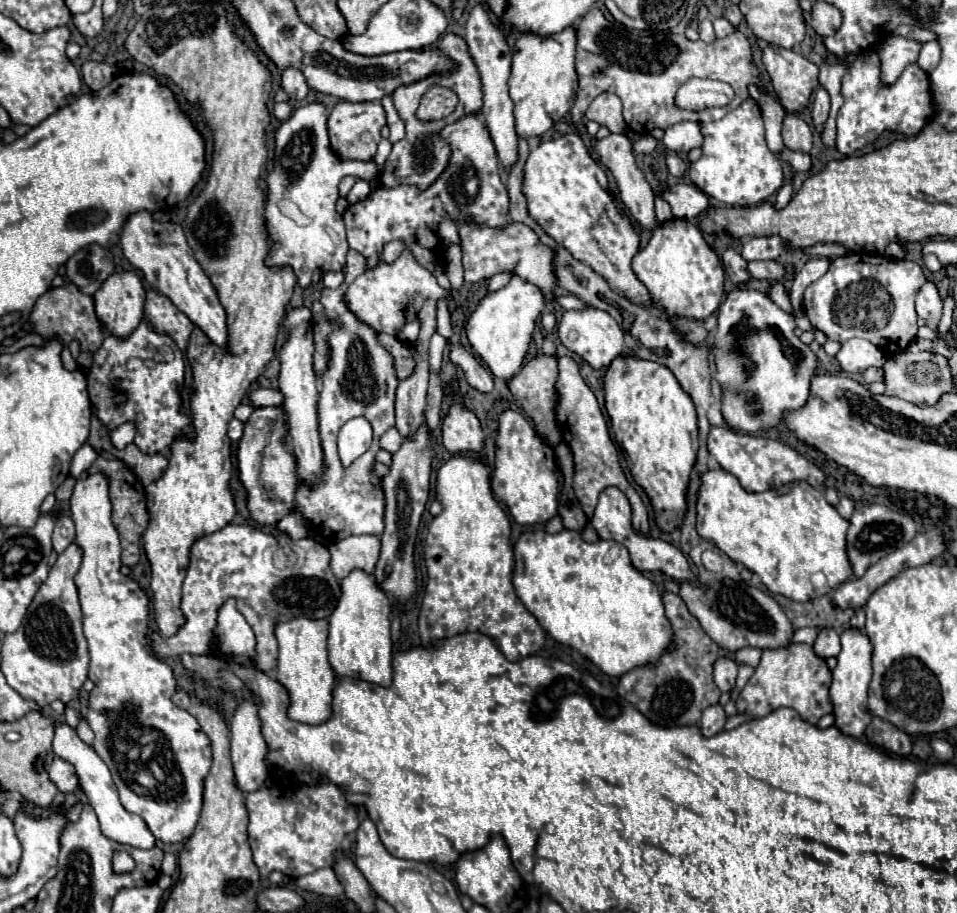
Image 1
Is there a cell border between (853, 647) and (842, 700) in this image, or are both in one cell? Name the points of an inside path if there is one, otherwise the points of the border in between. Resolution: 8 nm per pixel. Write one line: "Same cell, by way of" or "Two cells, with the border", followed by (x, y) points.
Same cell, by way of (851, 686)

